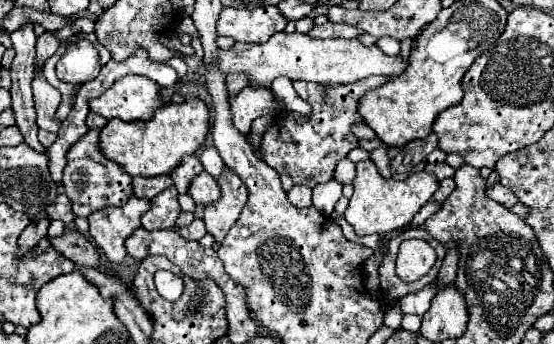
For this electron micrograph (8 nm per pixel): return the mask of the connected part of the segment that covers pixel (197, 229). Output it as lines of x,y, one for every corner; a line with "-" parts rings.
195,219
191,225
187,225
187,227
177,227
177,225
173,225
173,229
177,231
177,233
181,233
185,239
191,239
191,241
199,241
205,233
207,233
207,229
205,229
205,223
201,221
201,219

